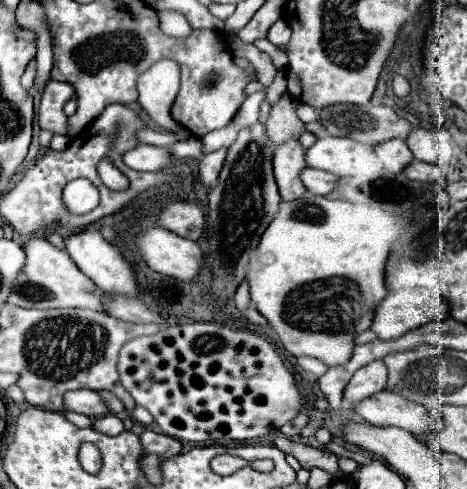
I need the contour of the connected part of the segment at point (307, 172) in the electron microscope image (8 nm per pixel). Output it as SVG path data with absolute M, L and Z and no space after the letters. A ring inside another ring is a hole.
M303 168L301 170L301 182L305 184L307 190L321 194L321 196L327 196L333 192L333 188L337 184L337 176L323 172L323 170L317 170L317 168Z

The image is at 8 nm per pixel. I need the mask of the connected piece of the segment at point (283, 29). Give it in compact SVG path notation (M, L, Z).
M277 20L271 28L269 28L269 32L267 32L267 38L275 44L275 46L285 46L287 44L287 40L291 38L291 28L283 22L283 20Z

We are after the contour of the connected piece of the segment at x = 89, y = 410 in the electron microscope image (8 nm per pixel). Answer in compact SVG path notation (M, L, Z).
M93 390L65 392L63 406L65 406L65 412L77 412L77 414L85 414L85 416L103 416L103 414L107 414L107 408L99 400L97 392L93 392Z

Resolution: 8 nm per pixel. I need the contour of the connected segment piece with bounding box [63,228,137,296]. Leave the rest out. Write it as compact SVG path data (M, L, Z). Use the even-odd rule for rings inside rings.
M85 228L81 232L75 232L75 234L69 234L63 238L65 242L65 250L67 254L75 260L77 268L89 276L97 288L105 290L105 292L117 292L117 294L127 294L127 296L137 296L137 282L135 282L135 276L133 276L133 270L129 266L129 262L121 256L121 252L109 244L97 230L93 228Z

